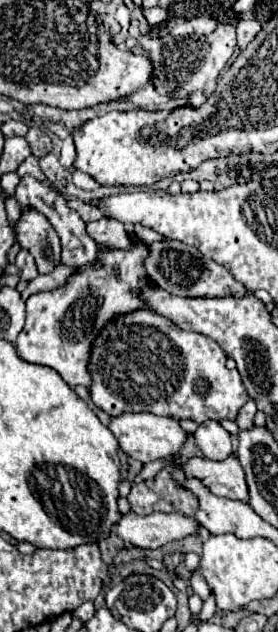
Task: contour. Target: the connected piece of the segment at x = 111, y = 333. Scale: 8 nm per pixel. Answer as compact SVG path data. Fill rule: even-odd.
M139 309L131 315L123 315L107 323L107 327L95 339L89 363L89 371L93 377L91 399L107 415L121 415L123 411L131 413L147 411L153 415L173 417L177 421L181 419L191 419L197 423L203 423L207 419L235 421L239 409L249 401L249 395L241 383L241 375L231 373L225 367L225 361L227 355L223 353L219 343L213 341L211 337L185 331L155 311Z

